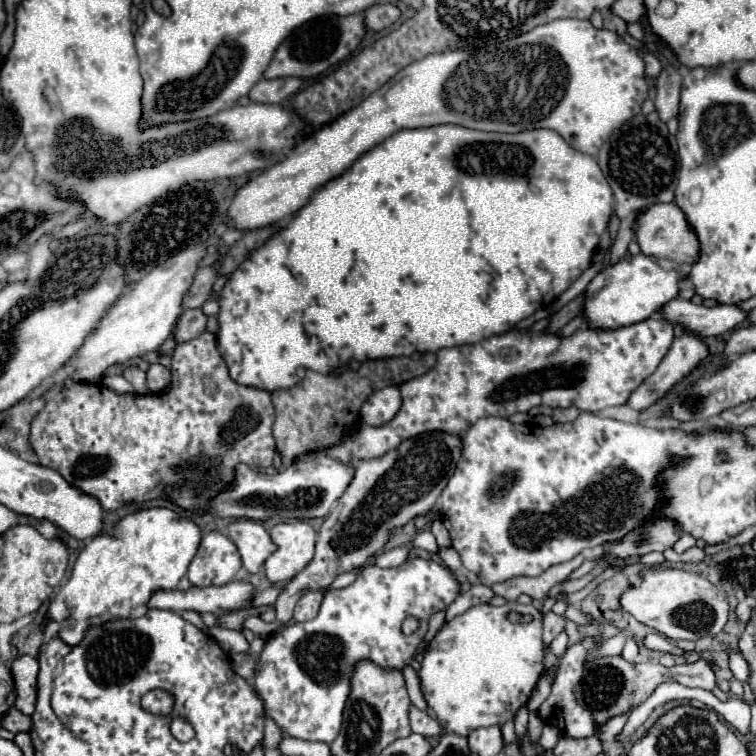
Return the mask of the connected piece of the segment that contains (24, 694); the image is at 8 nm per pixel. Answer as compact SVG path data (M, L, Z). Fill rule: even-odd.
M17 656L11 662L11 670L13 670L13 684L15 684L15 708L21 710L23 714L33 714L35 710L35 700L37 700L37 672L39 672L39 664L33 656Z

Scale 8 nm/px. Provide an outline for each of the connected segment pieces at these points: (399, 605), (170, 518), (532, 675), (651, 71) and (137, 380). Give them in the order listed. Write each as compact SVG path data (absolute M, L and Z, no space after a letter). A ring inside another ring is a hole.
M415 558L397 568L379 568L375 564L367 564L365 568L361 568L357 580L351 586L341 590L327 590L319 614L313 620L293 622L265 640L265 648L259 656L253 678L253 690L257 690L257 694L261 694L261 700L265 702L265 716L271 718L287 736L331 744L341 728L353 666L361 658L367 658L383 668L401 670L403 664L411 662L417 644L423 640L429 616L437 610L445 610L457 594L459 582L455 580L453 572L449 572L435 560ZM407 616L419 620L419 630L411 636L405 636L401 632L401 624Z
M153 506L127 514L113 526L111 532L99 534L81 550L69 582L51 600L47 618L61 622L63 628L59 632L59 638L63 638L69 646L75 646L81 642L85 630L91 624L103 624L113 618L127 618L131 608L147 604L155 590L175 590L179 580L185 576L187 566L199 548L199 542L201 528L191 518L185 518L171 508Z
M481 604L441 626L427 644L429 650L421 660L419 680L425 702L447 732L467 736L477 728L503 724L529 700L545 668L541 618L541 612L533 604ZM509 610L529 614L533 620L527 624L511 624L507 620Z
M643 54L643 62L645 62L645 76L649 80L655 80L659 76L659 72L661 72L659 60L655 56L651 56L651 54Z
M127 368L123 372L123 376L125 376L125 380L129 380L133 384L137 394L151 394L151 390L145 386L145 372L141 372L139 368Z

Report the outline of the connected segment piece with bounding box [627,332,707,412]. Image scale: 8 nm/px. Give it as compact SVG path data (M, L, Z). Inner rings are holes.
M685 332L681 338L673 340L669 352L665 354L657 370L629 396L627 406L637 412L649 408L661 396L665 396L671 386L675 386L683 376L687 376L705 356L707 346L699 342L695 334Z

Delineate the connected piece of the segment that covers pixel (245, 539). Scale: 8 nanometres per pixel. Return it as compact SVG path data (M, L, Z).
M235 520L227 526L227 530L229 538L235 542L241 554L243 568L249 572L257 572L263 562L275 552L275 544L271 542L269 532L253 520Z

